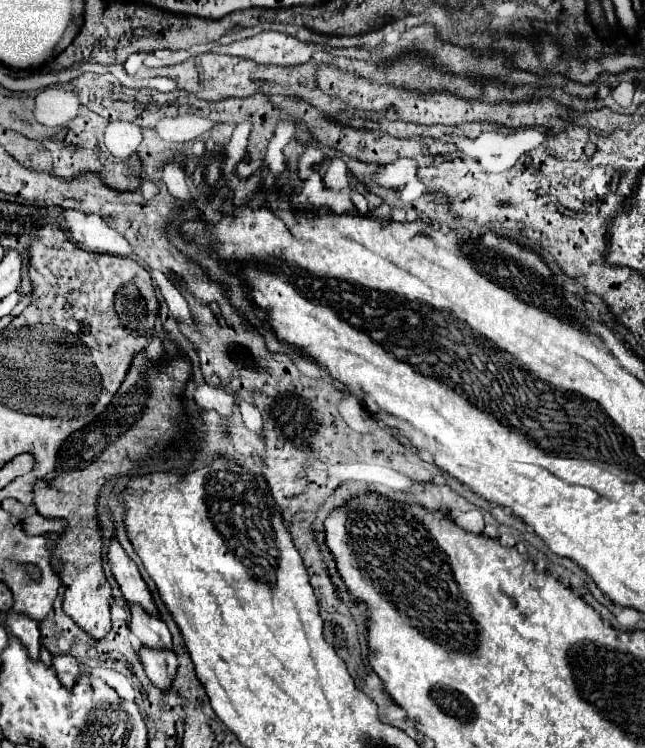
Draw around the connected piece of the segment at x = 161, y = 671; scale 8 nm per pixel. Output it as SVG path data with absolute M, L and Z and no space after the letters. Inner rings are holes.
M141 647L137 655L139 655L151 683L159 689L169 691L173 677L177 673L175 653L173 651L153 651L153 647Z

